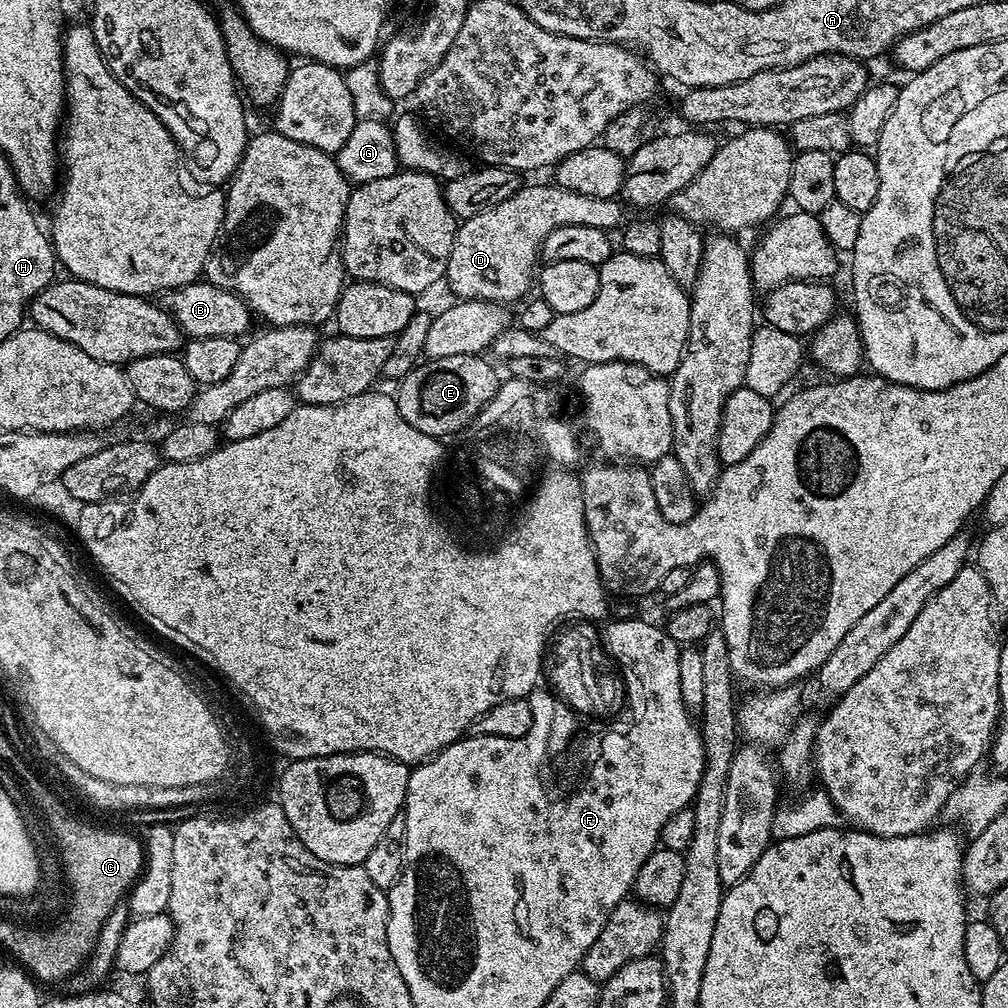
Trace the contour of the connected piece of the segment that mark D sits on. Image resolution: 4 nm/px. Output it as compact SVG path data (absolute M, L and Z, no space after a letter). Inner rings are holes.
M555 182L548 184L525 183L506 202L498 202L498 206L490 206L474 218L463 221L457 227L454 246L448 255L448 270L446 284L449 284L462 300L492 300L496 304L511 305L511 300L519 301L529 295L528 287L534 284L534 269L536 260L541 259L540 247L544 245L544 239L551 232L562 226L590 226L591 228L603 228L605 230L619 229L625 223L625 205L619 199L594 198L586 194L578 194L572 190L559 188Z

